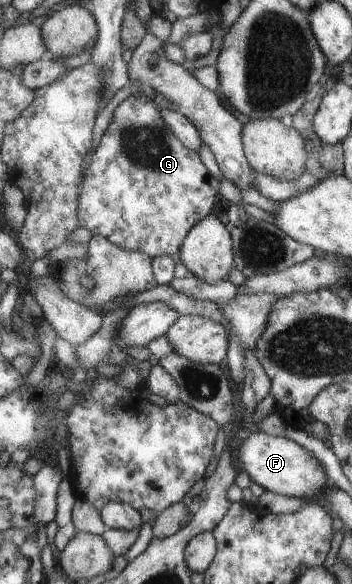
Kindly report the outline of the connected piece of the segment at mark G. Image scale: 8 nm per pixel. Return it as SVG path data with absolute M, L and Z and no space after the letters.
M141 92L134 93L114 110L112 121L89 162L80 195L80 225L127 251L140 251L152 258L179 255L189 231L213 211L219 195L219 181L211 176L198 151L189 149L173 133L163 111L155 107L152 98Z

